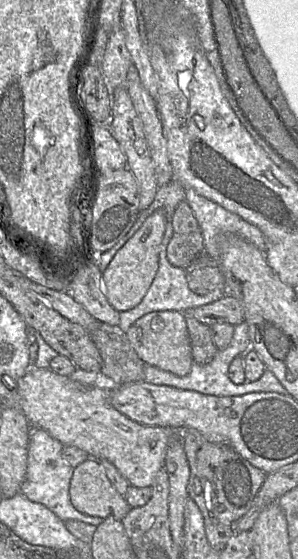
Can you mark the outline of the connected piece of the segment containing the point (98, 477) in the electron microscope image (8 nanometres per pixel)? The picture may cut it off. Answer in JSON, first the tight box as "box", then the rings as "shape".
{"box":[69,457,131,521],"shape":[[[91,457],[74,468],[69,495],[77,511],[103,520],[121,521],[131,508],[111,484],[99,460]]]}

